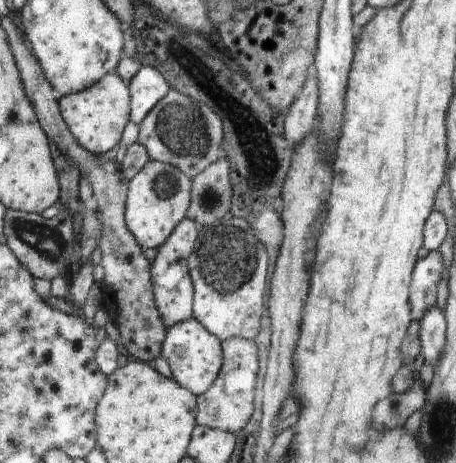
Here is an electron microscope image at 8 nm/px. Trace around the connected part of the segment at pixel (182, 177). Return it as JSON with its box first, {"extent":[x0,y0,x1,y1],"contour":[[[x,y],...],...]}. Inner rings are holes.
{"extent":[125,159,192,248],"contour":[[[149,159],[148,163],[128,182],[125,224],[142,248],[160,247],[189,211],[192,181],[180,168]]]}

